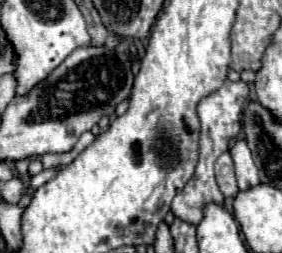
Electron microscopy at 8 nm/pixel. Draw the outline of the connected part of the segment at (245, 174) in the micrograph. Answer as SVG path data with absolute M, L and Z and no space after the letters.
M237 139L229 153L231 153L233 163L235 163L235 175L237 175L239 189L243 191L243 189L257 185L259 183L259 171L253 163L253 157L251 157L251 151L249 151L245 139Z

